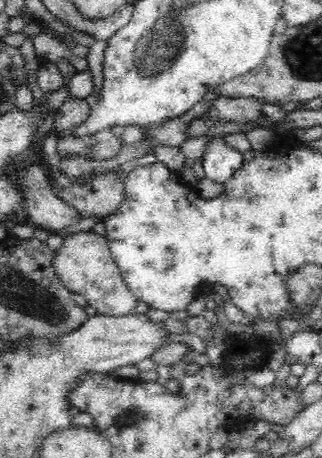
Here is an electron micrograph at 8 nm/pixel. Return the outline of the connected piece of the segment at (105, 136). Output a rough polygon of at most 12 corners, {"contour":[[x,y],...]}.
{"contour":[[110,128],[73,141],[58,140],[60,159],[84,155],[105,161],[121,151],[121,140]]}

